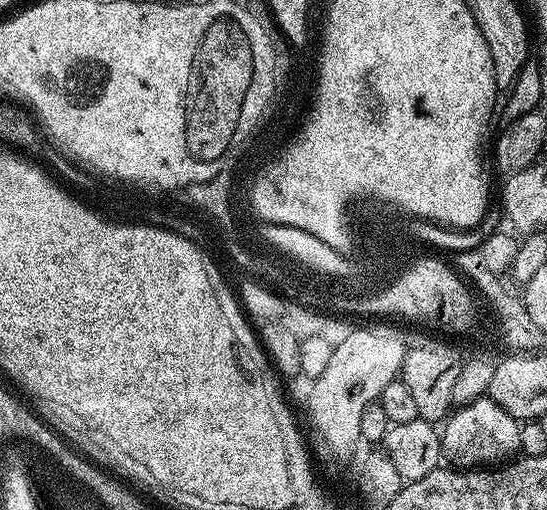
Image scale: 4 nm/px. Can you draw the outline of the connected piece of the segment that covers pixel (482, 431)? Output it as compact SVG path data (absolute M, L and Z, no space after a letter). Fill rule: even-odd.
M483 397L457 408L445 422L440 433L443 458L456 469L472 469L507 460L520 449L521 424L511 417L494 399Z

